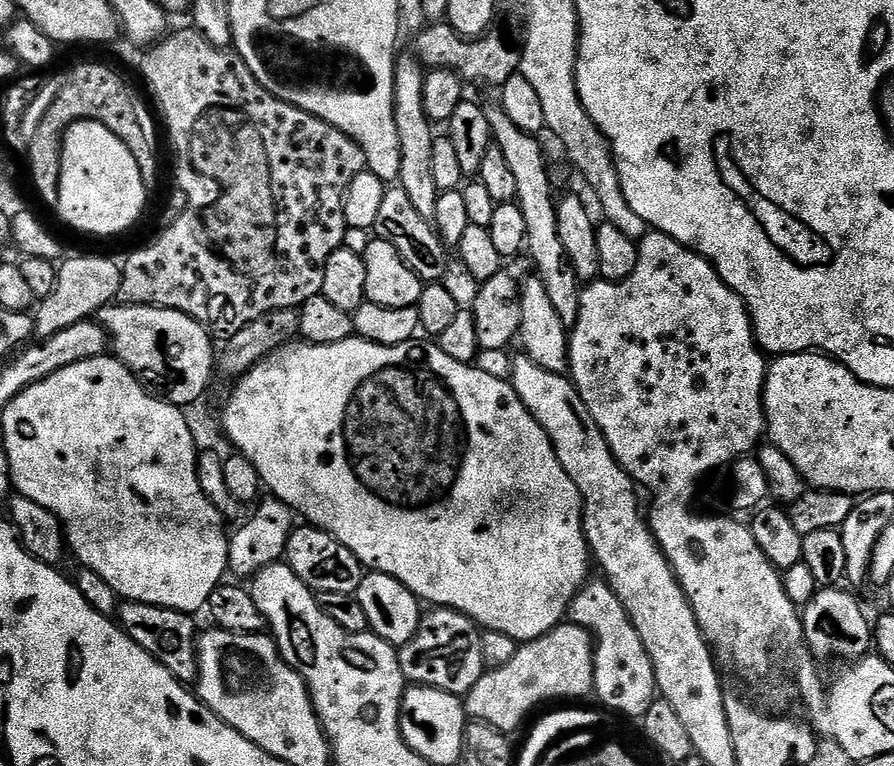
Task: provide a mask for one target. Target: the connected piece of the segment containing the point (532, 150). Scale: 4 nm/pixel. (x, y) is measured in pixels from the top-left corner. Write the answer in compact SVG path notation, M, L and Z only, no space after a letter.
M499 106L487 109L490 130L492 131L492 143L498 150L502 150L507 165L518 185L518 194L515 203L522 210L522 218L526 218L526 245L527 255L532 255L534 274L546 286L546 295L550 303L554 305L554 314L566 325L576 323L580 313L580 294L582 282L574 274L574 266L568 260L566 250L562 246L562 238L558 238L558 222L556 221L557 197L552 196L552 186L548 178L548 170L544 162L544 152L540 149L540 140L518 130L510 118L506 118L504 109Z

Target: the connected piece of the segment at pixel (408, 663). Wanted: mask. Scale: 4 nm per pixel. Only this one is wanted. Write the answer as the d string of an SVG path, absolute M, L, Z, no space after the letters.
M436 606L428 611L421 615L414 638L399 645L400 669L404 679L412 686L437 688L463 698L486 671L482 662L481 629L466 613L456 612L453 608Z

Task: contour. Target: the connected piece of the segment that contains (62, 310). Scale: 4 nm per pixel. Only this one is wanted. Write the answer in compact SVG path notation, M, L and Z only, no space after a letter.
M72 256L66 260L57 267L58 282L54 290L45 300L39 301L34 312L34 332L40 340L66 330L66 326L93 319L120 295L122 268L119 263L104 256Z

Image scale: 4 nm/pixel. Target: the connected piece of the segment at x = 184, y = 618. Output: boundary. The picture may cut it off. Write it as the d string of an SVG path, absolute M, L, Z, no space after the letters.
M124 602L118 608L118 623L126 635L142 650L149 652L159 664L166 666L170 674L181 684L188 686L196 678L196 645L198 631L191 615L173 608L159 608L153 604Z

